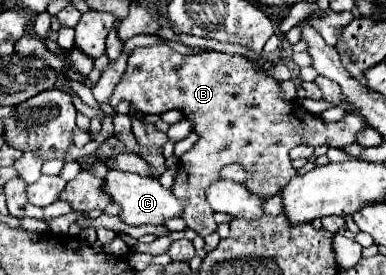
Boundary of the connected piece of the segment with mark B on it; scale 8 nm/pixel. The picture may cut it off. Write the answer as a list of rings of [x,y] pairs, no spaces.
[[[166,44],[150,46],[150,48],[136,48],[130,58],[124,76],[116,84],[112,96],[110,96],[110,106],[118,106],[122,100],[128,100],[136,112],[142,114],[164,114],[170,108],[182,108],[186,118],[194,122],[194,130],[200,134],[200,140],[178,160],[178,176],[174,180],[174,196],[178,200],[186,202],[186,208],[182,210],[180,218],[188,228],[192,228],[198,236],[206,238],[208,234],[216,232],[216,222],[214,222],[214,212],[208,208],[208,202],[204,200],[206,186],[220,176],[220,168],[236,162],[240,164],[248,176],[246,176],[246,188],[256,190],[260,198],[272,198],[276,196],[284,184],[296,176],[296,168],[290,164],[288,152],[298,146],[298,144],[308,144],[308,146],[334,146],[342,148],[352,142],[356,142],[356,134],[366,126],[364,118],[356,114],[346,114],[342,122],[324,122],[322,118],[314,116],[314,124],[304,124],[306,112],[296,104],[296,102],[282,102],[278,98],[278,82],[258,74],[258,70],[244,58],[244,56],[230,56],[222,52],[204,52],[200,56],[184,56],[174,52]]]

